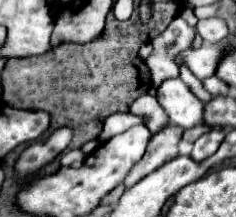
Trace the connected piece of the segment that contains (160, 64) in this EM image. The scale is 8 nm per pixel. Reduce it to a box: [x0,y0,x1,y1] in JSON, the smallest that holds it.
[146,18,196,86]

